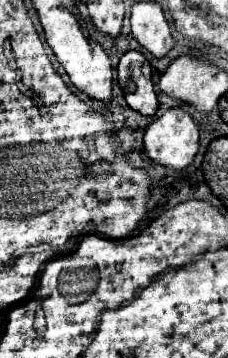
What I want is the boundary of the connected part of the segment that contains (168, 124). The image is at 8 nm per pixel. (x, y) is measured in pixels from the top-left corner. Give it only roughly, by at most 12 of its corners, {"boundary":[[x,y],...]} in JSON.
{"boundary":[[181,108],[145,130],[145,154],[185,170],[199,148],[199,130]]}

